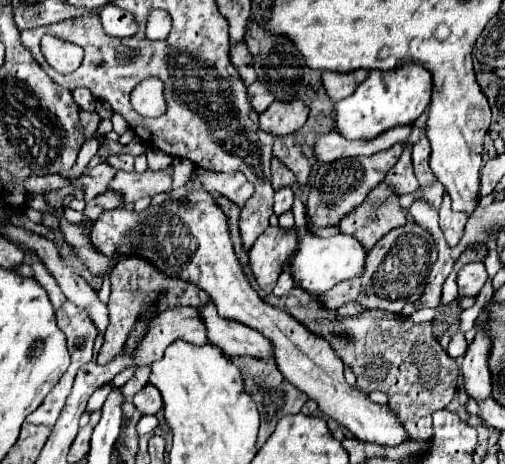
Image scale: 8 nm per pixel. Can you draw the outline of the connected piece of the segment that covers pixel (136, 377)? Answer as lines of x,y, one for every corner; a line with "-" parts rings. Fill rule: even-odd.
138,367
136,373
132,375
132,379
122,387
124,389
124,399
126,401
132,401
132,397
148,383
148,377
150,377
150,367

